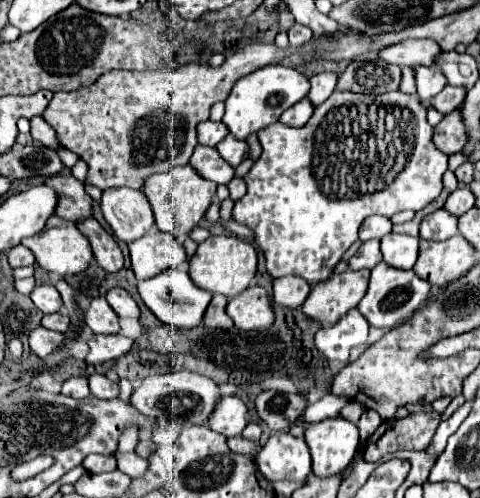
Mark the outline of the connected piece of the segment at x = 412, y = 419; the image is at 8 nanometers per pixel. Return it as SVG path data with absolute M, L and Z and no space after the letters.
M456 396L444 414L436 412L420 412L410 414L406 418L394 418L386 422L384 432L376 432L368 438L364 446L364 460L378 462L384 454L396 450L426 450L432 442L432 436L440 424L446 420L460 404L464 404L464 396Z

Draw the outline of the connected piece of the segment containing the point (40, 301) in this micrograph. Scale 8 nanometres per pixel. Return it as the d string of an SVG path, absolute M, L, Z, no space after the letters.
M40 284L30 292L30 298L34 302L34 306L38 310L42 310L44 314L52 314L52 312L60 312L62 310L62 298L58 294L58 290L52 284Z

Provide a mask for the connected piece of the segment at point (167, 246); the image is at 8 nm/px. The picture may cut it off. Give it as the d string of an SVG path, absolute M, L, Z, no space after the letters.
M152 232L128 244L132 270L138 280L152 278L186 260L184 246L166 232Z

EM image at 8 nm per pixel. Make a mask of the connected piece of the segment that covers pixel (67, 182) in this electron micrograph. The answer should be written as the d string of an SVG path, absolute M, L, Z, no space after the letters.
M56 174L48 178L46 184L58 192L56 214L60 218L80 222L92 216L92 198L86 194L84 184L72 174Z

